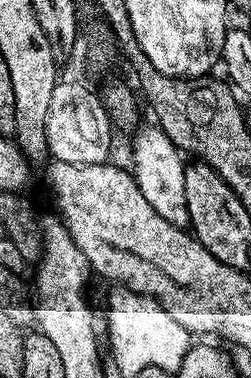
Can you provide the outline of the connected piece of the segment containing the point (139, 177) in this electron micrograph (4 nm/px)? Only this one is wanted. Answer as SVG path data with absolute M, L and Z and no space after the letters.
M155 122L141 123L131 140L133 164L131 167L134 169L138 190L142 190L142 198L146 198L146 202L150 202L150 206L154 206L154 210L158 210L162 218L166 218L166 222L187 229L189 227L188 203L184 173L186 160L180 149L174 146L174 142L170 142L170 138L166 138L160 125Z

